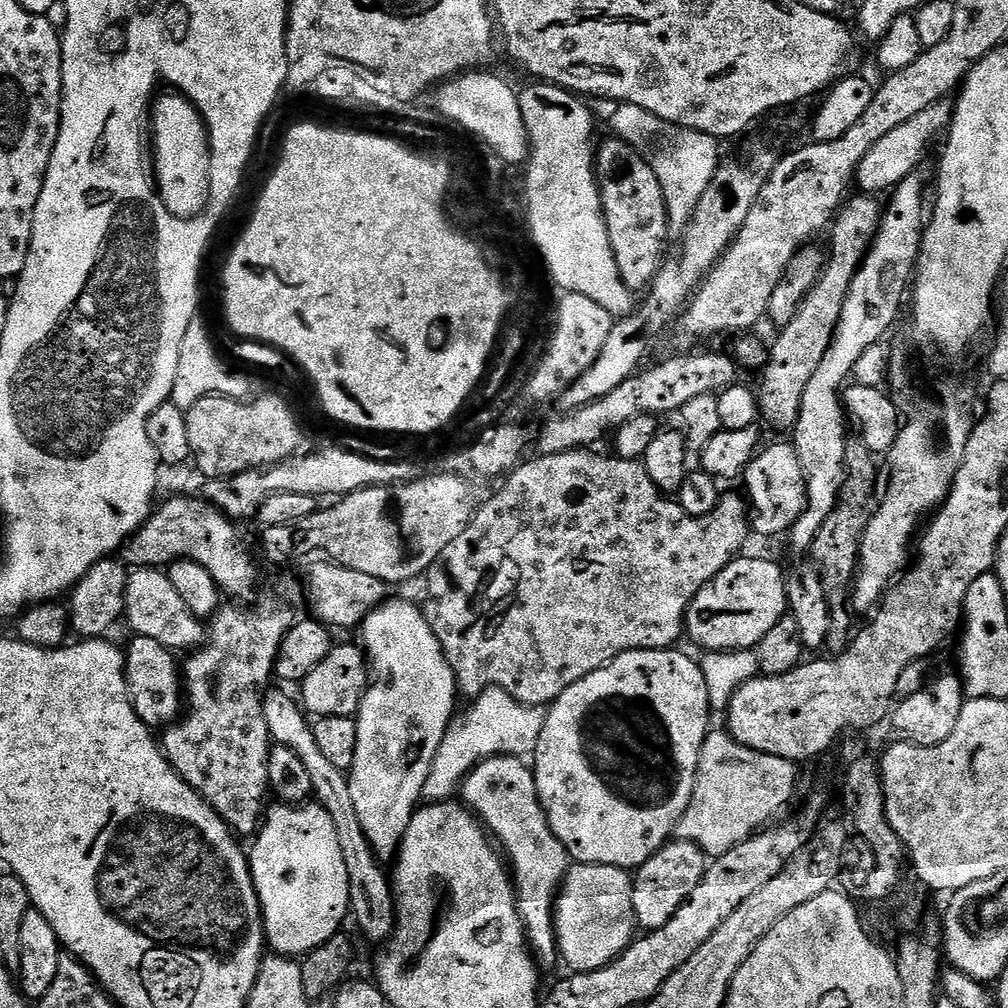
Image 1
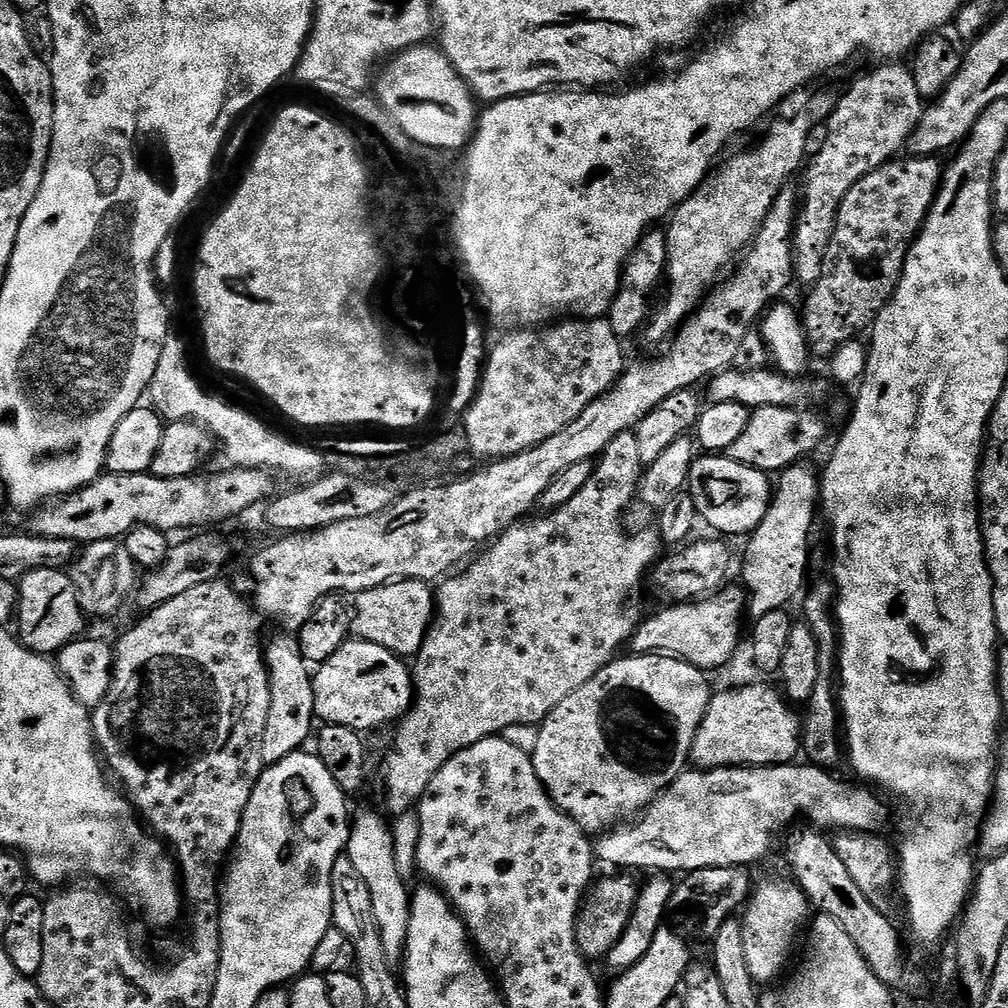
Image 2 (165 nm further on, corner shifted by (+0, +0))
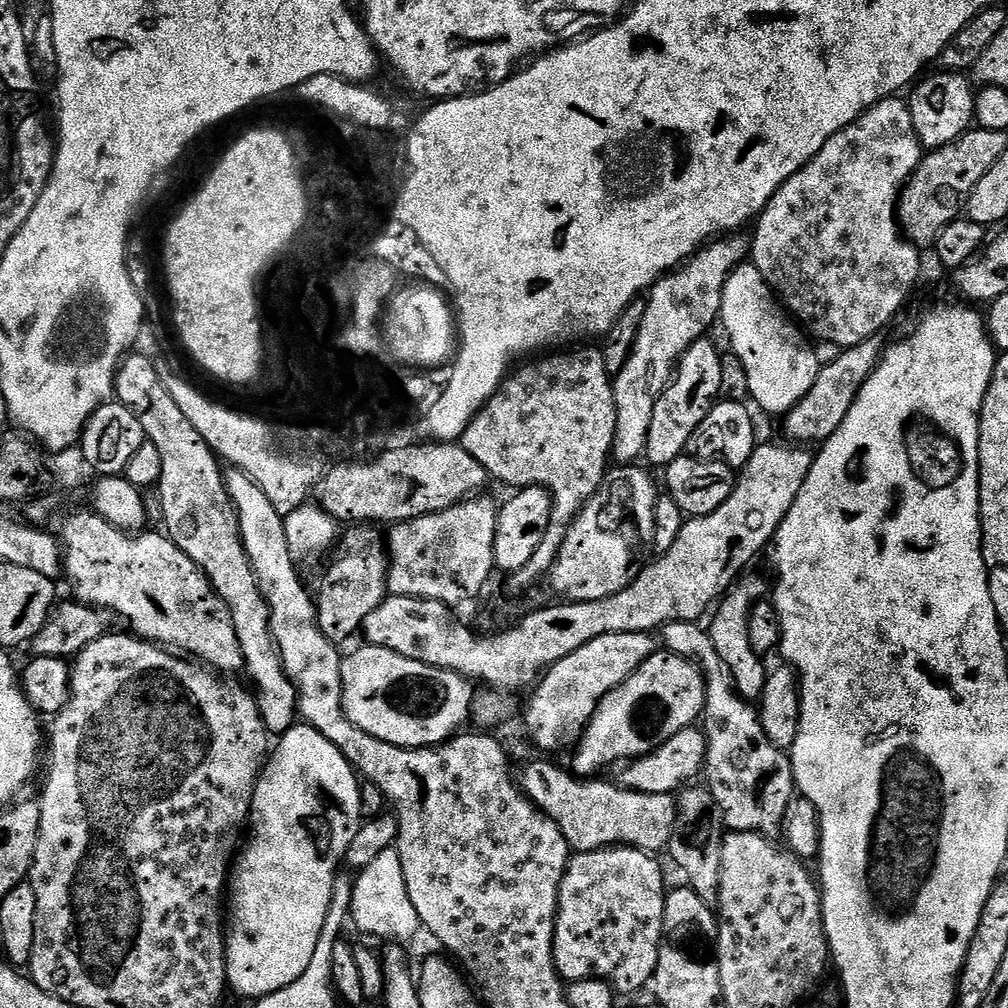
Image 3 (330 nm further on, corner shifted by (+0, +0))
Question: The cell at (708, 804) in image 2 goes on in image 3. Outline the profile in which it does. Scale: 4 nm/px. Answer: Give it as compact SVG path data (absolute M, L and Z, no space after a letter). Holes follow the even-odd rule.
M536 760L524 769L519 769L518 783L525 794L562 830L569 849L573 853L593 852L599 848L637 848L643 852L660 854L669 847L671 834L675 828L677 797L666 794L646 794L629 788L621 788L619 783L607 784L604 778L577 778L567 767L559 768L556 764L547 764Z

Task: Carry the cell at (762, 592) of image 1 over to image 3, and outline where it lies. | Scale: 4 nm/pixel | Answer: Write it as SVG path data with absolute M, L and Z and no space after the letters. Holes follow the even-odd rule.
M647 632L602 634L602 638L594 638L594 642L582 646L582 650L574 650L574 654L551 665L535 685L536 693L524 716L533 742L542 751L552 752L567 740L579 741L600 700L606 698L610 690L626 682L626 678L633 676L657 651L657 637Z

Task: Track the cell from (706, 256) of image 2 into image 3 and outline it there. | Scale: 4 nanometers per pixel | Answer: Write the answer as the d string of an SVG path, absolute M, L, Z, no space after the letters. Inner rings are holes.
M732 234L705 244L695 256L652 285L646 296L648 305L646 314L642 314L642 326L638 326L638 338L634 338L634 350L624 369L612 382L616 403L612 456L620 459L617 461L636 462L644 456L646 438L650 434L650 418L654 418L658 398L672 381L684 351L695 340L705 339L712 323L715 325L719 321L726 278L730 278L732 271L745 263L749 256L749 237Z

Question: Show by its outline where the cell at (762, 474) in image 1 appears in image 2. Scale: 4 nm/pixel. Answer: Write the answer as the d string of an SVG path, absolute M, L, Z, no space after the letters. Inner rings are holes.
M704 454L693 460L686 488L692 493L699 519L716 531L713 533L743 537L751 534L762 518L766 518L774 491L773 481L768 480L771 480L769 473L734 462L727 454Z

